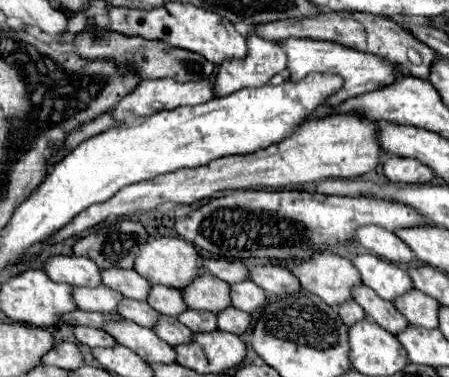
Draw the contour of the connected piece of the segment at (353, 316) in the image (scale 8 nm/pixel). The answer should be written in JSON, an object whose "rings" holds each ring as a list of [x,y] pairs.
{"rings":[[[356,301],[342,303],[342,305],[340,305],[340,309],[338,309],[338,313],[340,313],[342,321],[344,321],[348,327],[350,327],[350,325],[354,325],[356,321],[362,321],[362,319],[366,319],[366,313],[364,313],[364,309],[360,309],[360,305],[356,305]]]}

